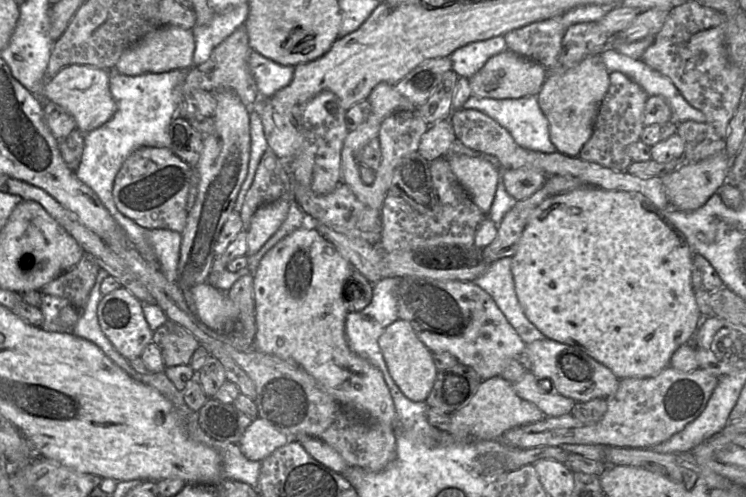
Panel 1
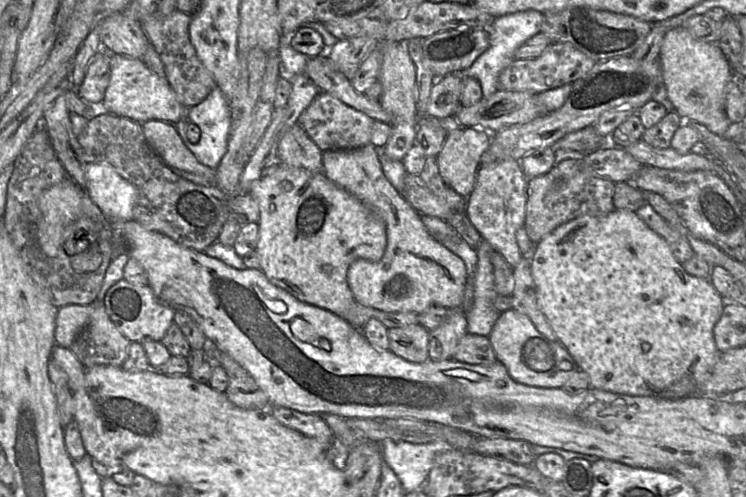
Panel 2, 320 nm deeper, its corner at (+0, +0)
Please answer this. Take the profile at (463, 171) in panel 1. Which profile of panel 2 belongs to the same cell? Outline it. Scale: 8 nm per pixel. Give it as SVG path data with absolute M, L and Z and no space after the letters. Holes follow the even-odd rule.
M461 128L448 133L445 143L437 156L437 164L444 182L457 194L468 198L472 193L482 155L488 149L491 134L482 129Z

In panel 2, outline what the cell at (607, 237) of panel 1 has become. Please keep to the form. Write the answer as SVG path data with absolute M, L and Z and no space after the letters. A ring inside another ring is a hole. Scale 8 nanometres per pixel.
M615 208L602 216L581 216L560 225L535 245L530 254L530 268L539 309L545 315L558 342L566 348L578 369L588 374L591 388L662 399L681 399L699 395L702 391L702 384L710 378L721 354L715 344L714 327L722 315L726 300L717 292L709 278L689 274L674 257L666 240L650 229L636 212Z

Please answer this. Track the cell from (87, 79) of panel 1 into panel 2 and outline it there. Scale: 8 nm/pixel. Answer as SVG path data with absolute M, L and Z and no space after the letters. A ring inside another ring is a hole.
M111 54L109 62L110 80L101 102L105 111L140 124L149 120L175 124L187 118L188 108L178 101L166 77L153 72L143 59Z

